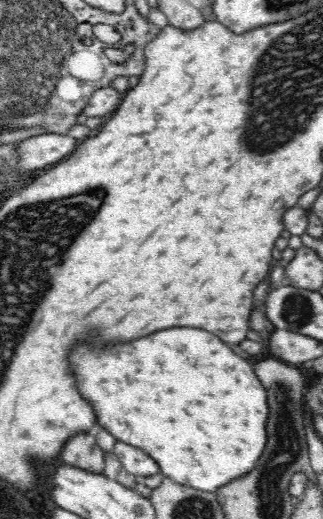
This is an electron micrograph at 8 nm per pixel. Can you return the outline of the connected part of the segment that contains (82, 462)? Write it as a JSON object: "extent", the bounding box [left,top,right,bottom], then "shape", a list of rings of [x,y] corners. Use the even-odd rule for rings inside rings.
{"extent":[60,435,105,474],"shape":[[[76,435],[76,437],[68,439],[66,441],[68,445],[60,453],[62,461],[102,474],[105,465],[104,451],[98,445],[94,445],[94,441],[94,437],[90,437],[90,435]]]}

